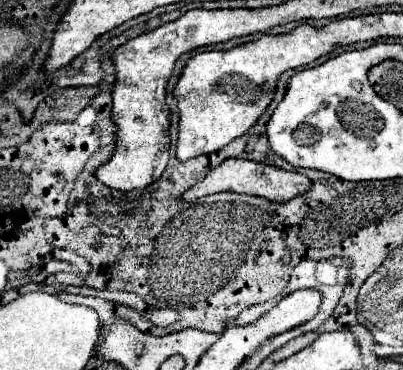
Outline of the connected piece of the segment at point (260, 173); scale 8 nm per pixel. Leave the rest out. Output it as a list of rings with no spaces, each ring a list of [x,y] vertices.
[[[228,158],[224,160],[218,168],[210,170],[204,180],[200,180],[196,186],[192,186],[182,200],[194,200],[200,196],[216,194],[216,192],[242,192],[242,194],[252,194],[252,196],[264,196],[272,202],[288,202],[304,192],[308,192],[312,186],[312,180],[304,174],[298,172],[286,172],[276,166],[270,166],[266,162],[252,162],[252,160],[242,160],[242,158]]]

